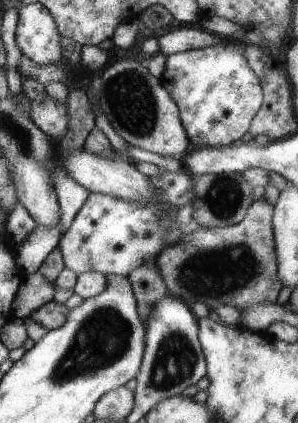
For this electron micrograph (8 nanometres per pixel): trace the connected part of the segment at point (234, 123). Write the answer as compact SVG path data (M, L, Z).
M234 43L168 54L165 56L165 68L160 81L170 97L177 102L179 117L189 135L190 148L217 148L232 144L249 131L249 125L261 107L261 82L257 74L248 68L246 59Z

